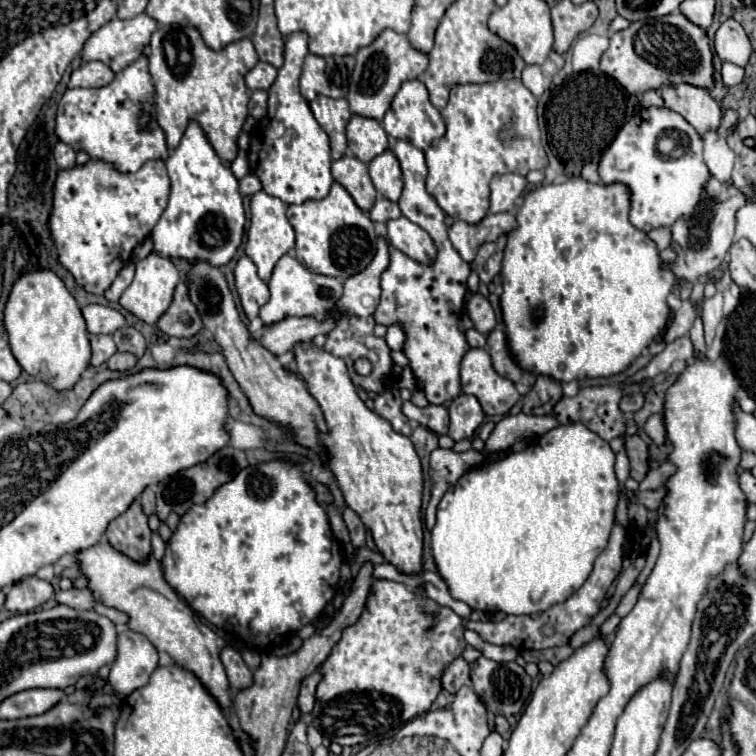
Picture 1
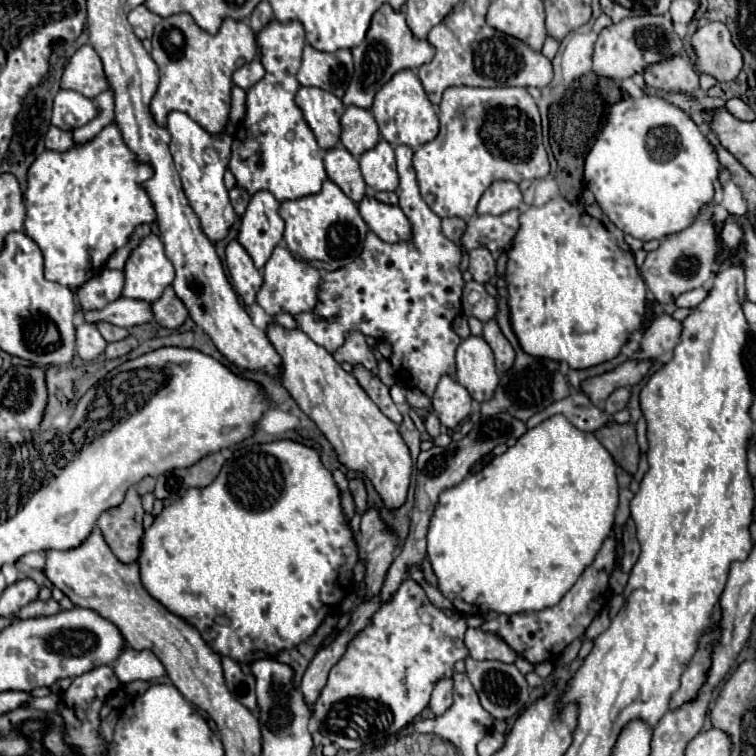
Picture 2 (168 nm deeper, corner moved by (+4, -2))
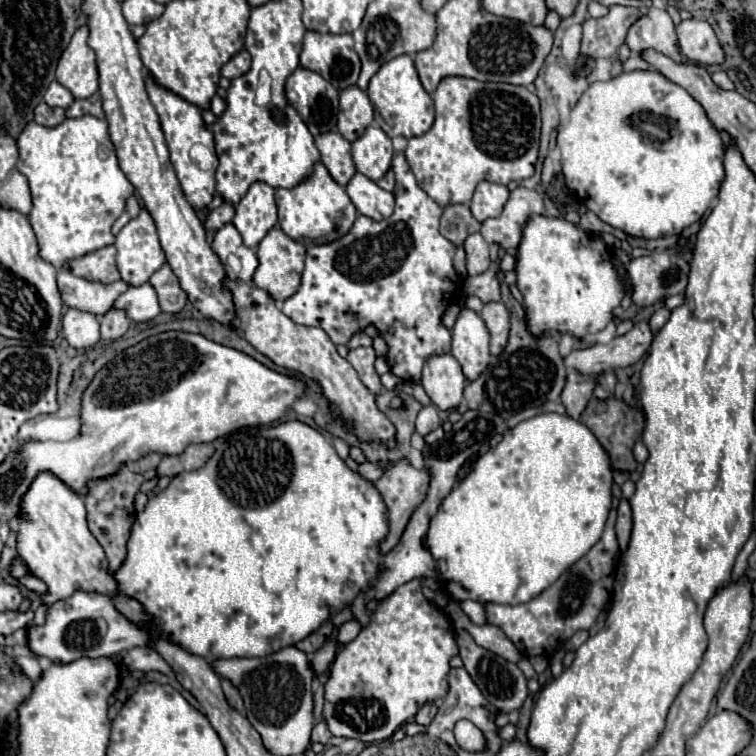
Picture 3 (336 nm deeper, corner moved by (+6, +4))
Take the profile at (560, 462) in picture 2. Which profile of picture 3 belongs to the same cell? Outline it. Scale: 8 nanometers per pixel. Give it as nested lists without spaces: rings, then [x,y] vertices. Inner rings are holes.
[[[542,413],[512,427],[496,447],[492,447],[488,453],[484,453],[478,461],[475,461],[468,475],[444,497],[442,505],[438,507],[438,513],[430,519],[430,527],[426,533],[426,547],[430,549],[432,557],[436,557],[436,565],[446,593],[450,593],[454,599],[458,601],[472,599],[482,605],[484,603],[520,605],[538,597],[542,589],[548,589],[566,569],[570,569],[570,565],[574,565],[574,561],[582,559],[592,549],[592,545],[604,531],[610,507],[612,507],[612,469],[606,451],[602,449],[602,445],[598,445],[598,439],[590,433],[590,429],[586,429],[586,425],[568,415]]]

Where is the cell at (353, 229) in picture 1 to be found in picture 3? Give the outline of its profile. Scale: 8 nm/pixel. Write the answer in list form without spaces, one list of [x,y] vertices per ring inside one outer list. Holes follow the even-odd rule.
[[[318,163],[314,167],[312,177],[296,185],[294,189],[276,189],[276,205],[278,205],[278,225],[280,229],[294,241],[298,239],[322,239],[322,243],[338,241],[350,233],[358,211],[350,201],[344,187],[340,187],[328,173],[328,169]]]

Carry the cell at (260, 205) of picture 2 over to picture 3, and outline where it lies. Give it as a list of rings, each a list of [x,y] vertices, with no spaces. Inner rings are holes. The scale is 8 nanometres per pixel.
[[[254,183],[236,205],[236,217],[232,223],[242,235],[244,245],[256,249],[276,221],[278,211],[274,203],[274,189],[268,183]]]

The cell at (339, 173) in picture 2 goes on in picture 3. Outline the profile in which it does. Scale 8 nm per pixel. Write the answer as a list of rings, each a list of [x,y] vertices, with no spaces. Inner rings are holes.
[[[324,133],[316,137],[316,147],[322,155],[322,163],[334,177],[334,181],[342,187],[356,175],[356,167],[352,161],[352,145],[340,133]]]

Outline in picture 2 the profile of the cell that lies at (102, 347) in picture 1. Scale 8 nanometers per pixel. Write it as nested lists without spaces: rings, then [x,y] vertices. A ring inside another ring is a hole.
[[[80,323],[76,327],[76,355],[84,361],[92,361],[100,357],[106,349],[104,337],[98,333],[98,329],[92,323]]]

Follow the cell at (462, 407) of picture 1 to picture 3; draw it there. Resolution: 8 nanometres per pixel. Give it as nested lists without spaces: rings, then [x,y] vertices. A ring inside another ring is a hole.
[[[434,355],[424,363],[422,387],[442,411],[452,411],[464,399],[466,377],[452,355]]]

